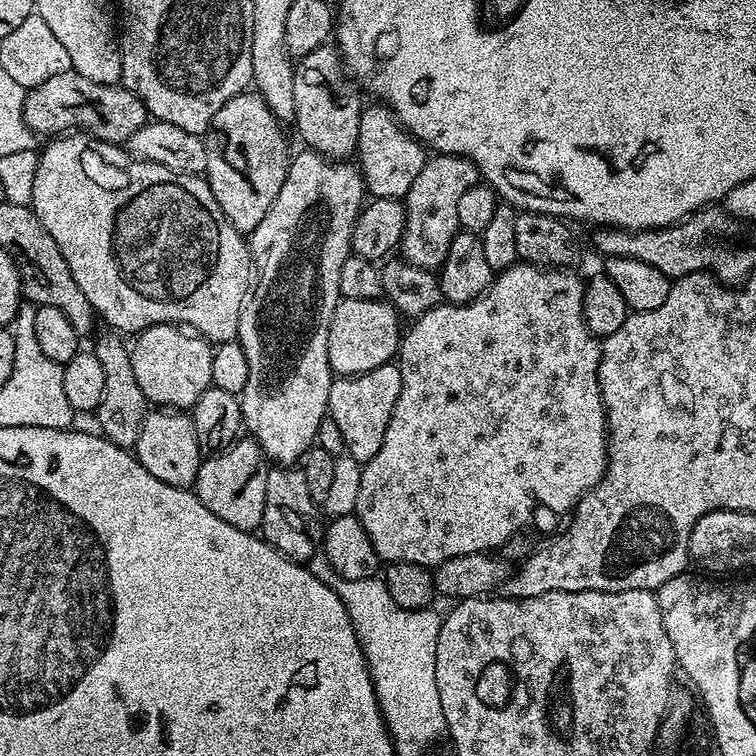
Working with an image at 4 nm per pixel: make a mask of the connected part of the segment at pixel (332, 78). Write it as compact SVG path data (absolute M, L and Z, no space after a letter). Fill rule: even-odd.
M331 43L321 48L309 47L307 51L294 64L294 127L311 151L327 156L333 162L347 161L355 153L358 142L361 93L350 79L344 59Z

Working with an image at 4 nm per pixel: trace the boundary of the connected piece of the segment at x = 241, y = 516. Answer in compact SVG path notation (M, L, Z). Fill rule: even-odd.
M240 438L232 447L209 455L201 463L194 491L210 514L218 514L222 522L230 522L230 526L238 526L238 530L255 533L262 522L262 510L266 510L268 470L260 445L251 438Z

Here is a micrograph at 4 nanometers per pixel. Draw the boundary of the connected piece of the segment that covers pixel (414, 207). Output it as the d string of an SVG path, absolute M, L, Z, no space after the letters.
M429 155L422 166L422 174L414 178L414 186L410 186L410 190L402 197L406 210L406 230L400 238L399 255L414 266L439 270L450 254L450 242L454 242L457 232L461 231L458 222L458 202L462 199L462 194L466 194L466 190L481 183L481 180L478 166L474 166L474 162L470 162L467 156Z

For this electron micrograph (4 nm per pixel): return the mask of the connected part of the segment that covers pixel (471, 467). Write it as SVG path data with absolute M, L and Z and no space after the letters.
M517 262L499 273L492 287L474 302L439 304L407 325L398 353L402 390L394 402L394 414L390 414L390 426L386 426L382 447L362 467L362 488L358 490L354 513L362 522L362 530L370 534L370 542L374 542L374 550L381 561L418 563L432 570L458 555L491 553L496 550L494 548L502 547L531 518L539 504L552 512L571 513L576 503L604 477L608 465L608 414L598 382L601 341L586 326L582 314L585 281L579 280L574 273L563 268L539 268Z

